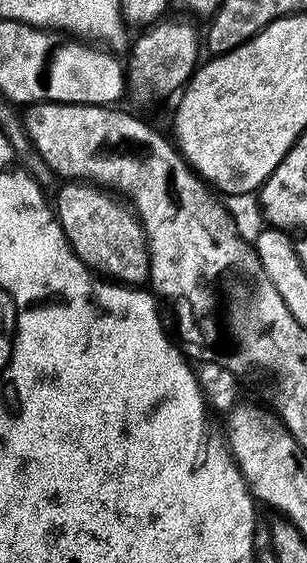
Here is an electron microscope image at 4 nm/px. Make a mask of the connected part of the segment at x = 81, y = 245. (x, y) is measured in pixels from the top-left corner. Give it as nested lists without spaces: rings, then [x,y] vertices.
[[[70,182],[65,185],[62,192],[62,212],[60,208],[60,220],[64,225],[66,239],[69,240],[75,254],[81,258],[83,264],[95,273],[109,278],[123,286],[142,286],[150,279],[150,260],[147,256],[147,245],[144,243],[144,232],[139,221],[133,215],[131,217],[116,201],[113,195],[99,190],[94,186],[79,186]]]

